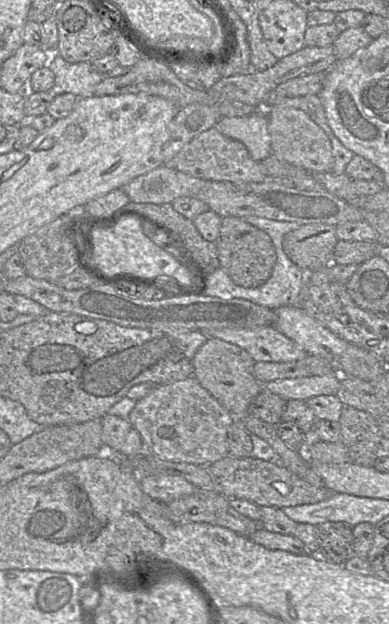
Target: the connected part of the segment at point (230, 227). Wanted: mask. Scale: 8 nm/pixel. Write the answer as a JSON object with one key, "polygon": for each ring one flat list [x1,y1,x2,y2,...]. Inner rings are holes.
{"polygon":[[221,217,216,241,217,255,222,267,233,282,246,288,263,285,271,277,276,264,276,250,270,236,239,217]]}

